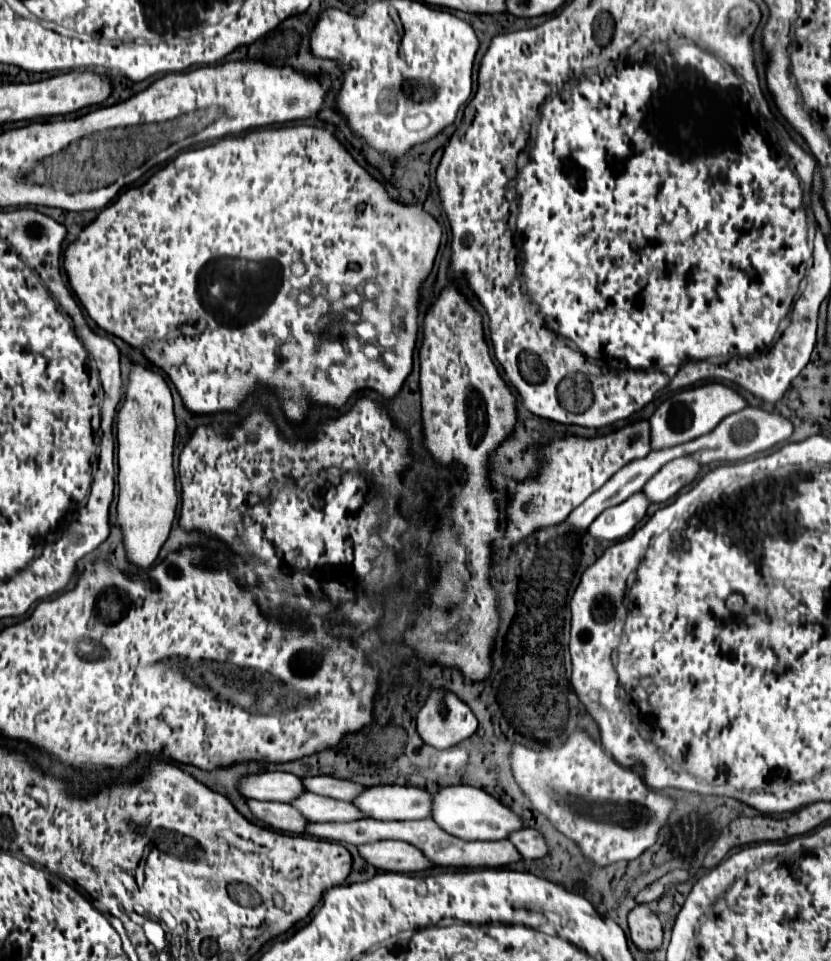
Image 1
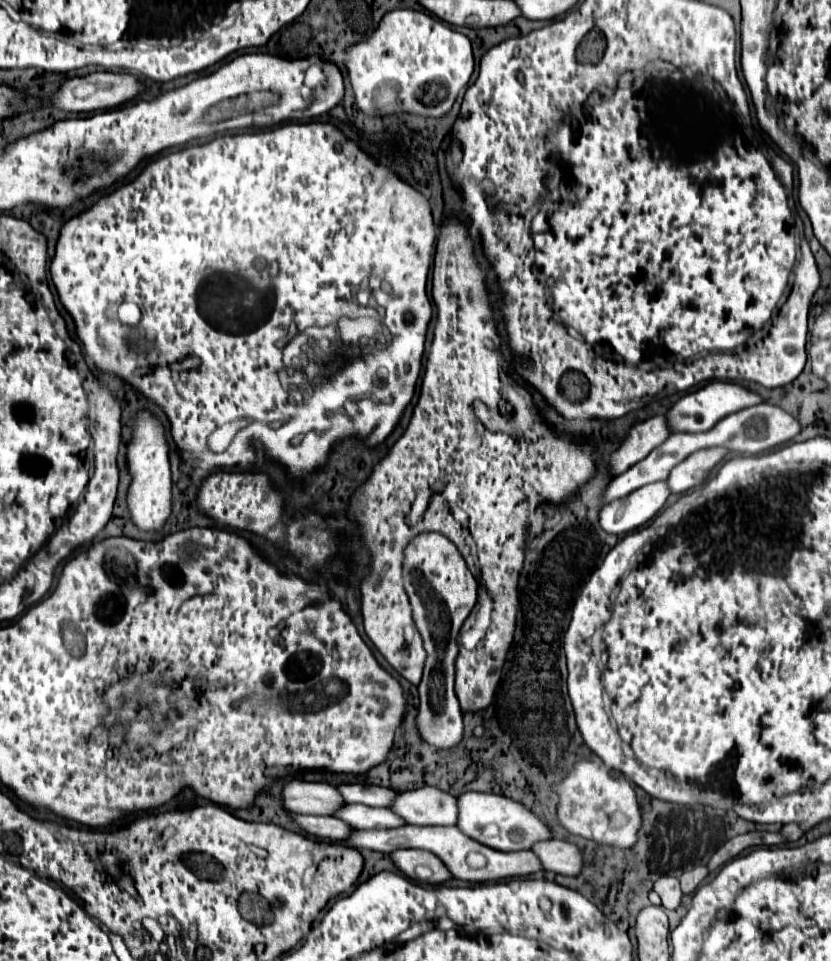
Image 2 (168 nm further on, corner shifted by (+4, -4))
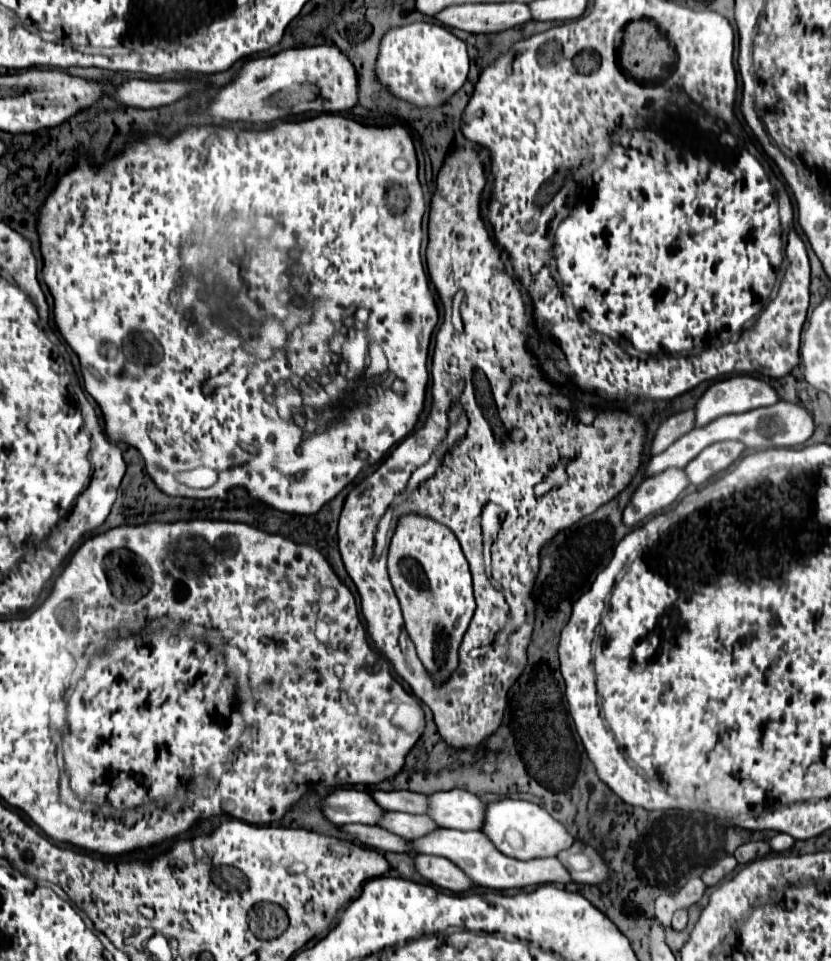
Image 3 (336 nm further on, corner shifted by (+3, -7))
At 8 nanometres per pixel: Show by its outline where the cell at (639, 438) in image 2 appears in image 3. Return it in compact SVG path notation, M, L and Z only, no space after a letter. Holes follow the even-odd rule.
M693 410L673 414L657 428L657 434L651 442L651 454L661 454L663 450L667 450L667 446L671 446L689 430L693 430Z

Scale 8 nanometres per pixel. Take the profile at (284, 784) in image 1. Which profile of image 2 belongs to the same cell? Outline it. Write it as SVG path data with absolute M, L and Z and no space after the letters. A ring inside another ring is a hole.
M290 781L282 791L282 803L296 815L334 815L346 805L336 785Z

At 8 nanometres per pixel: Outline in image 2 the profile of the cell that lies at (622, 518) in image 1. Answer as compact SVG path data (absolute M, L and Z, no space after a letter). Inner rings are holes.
M656 481L640 487L632 495L624 499L616 499L616 503L604 505L600 513L600 525L604 531L614 535L626 535L636 531L644 523L648 523L666 503L670 489L666 481Z

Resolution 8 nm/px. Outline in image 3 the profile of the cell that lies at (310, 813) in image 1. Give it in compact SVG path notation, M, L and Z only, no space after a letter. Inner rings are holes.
M385 812L377 826L381 826L381 828L385 828L385 830L389 830L389 832L393 832L405 840L421 838L429 830L437 828L437 826L433 826L433 822L429 822L429 818L405 814L405 812Z

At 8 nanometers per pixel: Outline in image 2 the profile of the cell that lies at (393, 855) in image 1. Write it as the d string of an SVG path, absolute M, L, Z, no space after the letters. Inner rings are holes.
M398 849L392 853L392 861L400 867L404 875L414 881L422 881L428 885L440 885L452 879L448 867L430 851L420 849Z

